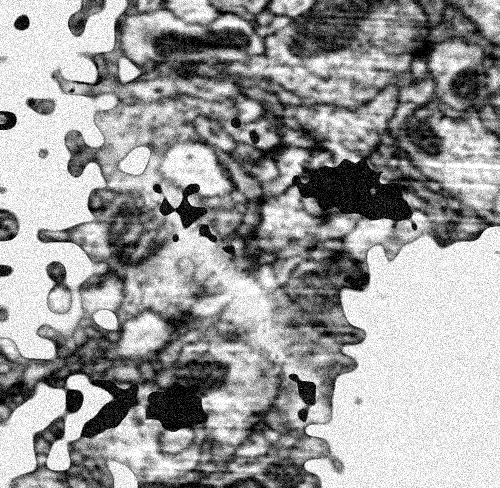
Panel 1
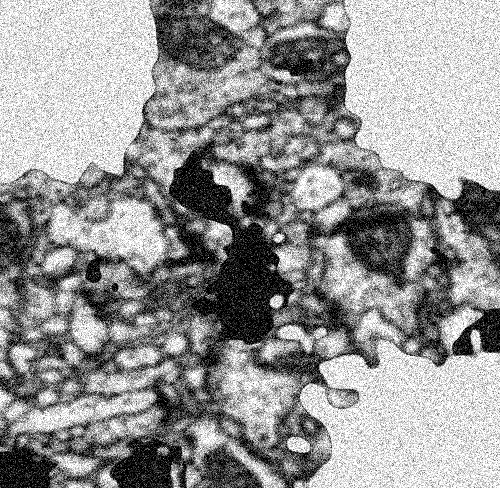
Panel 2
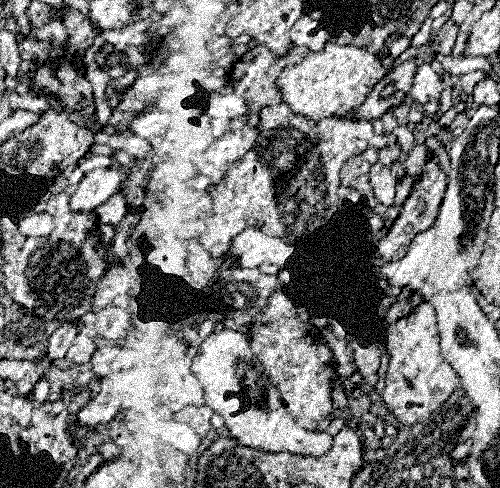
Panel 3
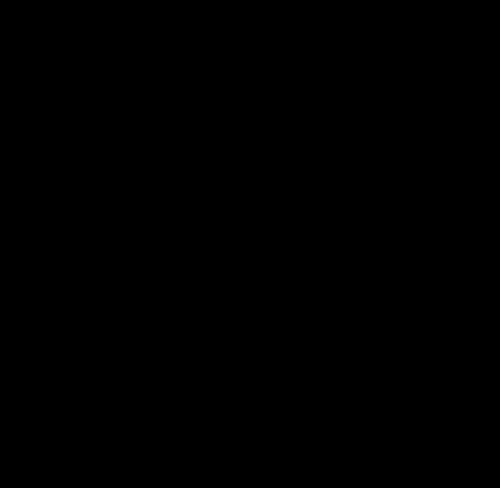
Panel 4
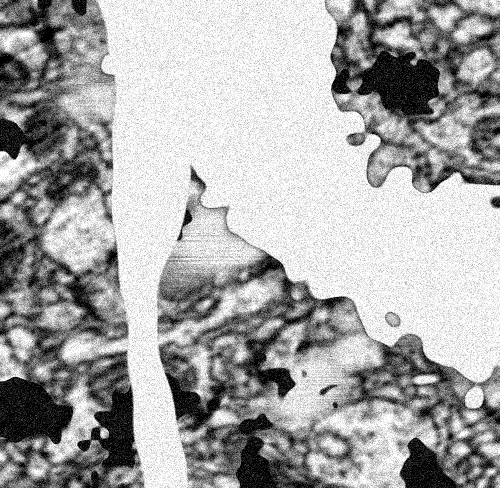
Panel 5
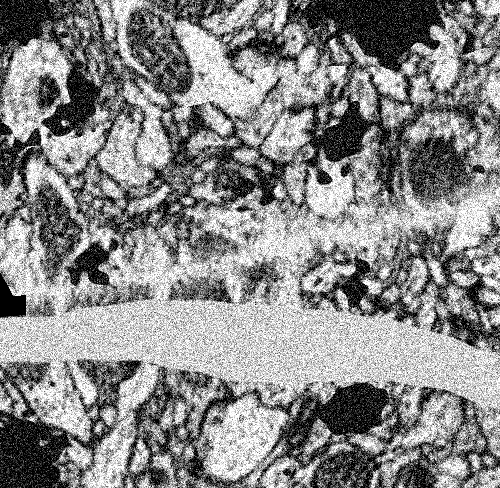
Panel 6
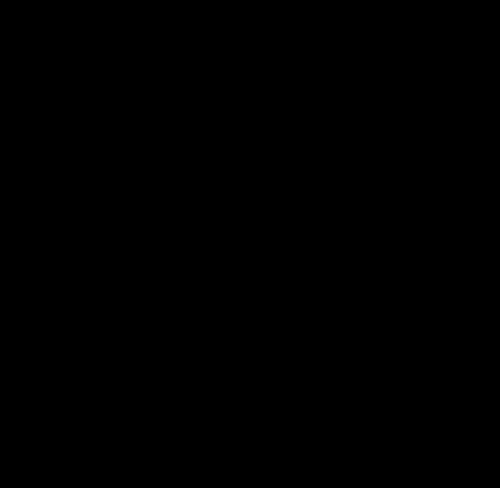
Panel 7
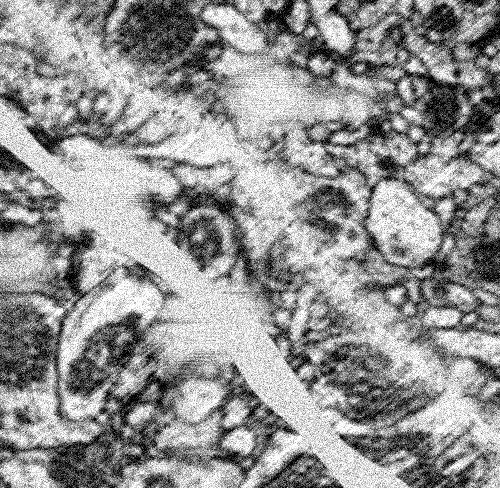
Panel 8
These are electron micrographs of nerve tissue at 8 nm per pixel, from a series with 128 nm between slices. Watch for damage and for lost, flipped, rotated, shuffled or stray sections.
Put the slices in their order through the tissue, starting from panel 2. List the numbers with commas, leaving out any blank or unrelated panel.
2, 1, 5, 6, 8, 3

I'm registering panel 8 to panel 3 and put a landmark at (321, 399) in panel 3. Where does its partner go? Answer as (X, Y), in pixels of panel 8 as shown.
(127, 405)

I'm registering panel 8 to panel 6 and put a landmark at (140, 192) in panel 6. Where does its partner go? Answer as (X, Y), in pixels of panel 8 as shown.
(244, 400)

